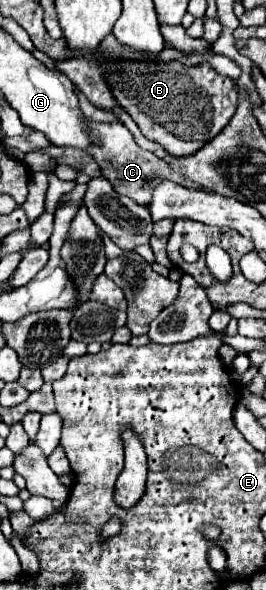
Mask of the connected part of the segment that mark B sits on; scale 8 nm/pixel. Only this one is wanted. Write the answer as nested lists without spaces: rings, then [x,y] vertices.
[[[155,60],[117,62],[117,64],[107,66],[107,82],[109,82],[119,106],[137,122],[141,132],[149,140],[161,144],[165,148],[165,152],[169,152],[171,156],[191,156],[191,154],[199,152],[201,146],[205,146],[209,140],[213,140],[229,124],[229,120],[233,118],[233,114],[237,110],[239,94],[237,94],[235,82],[227,76],[217,74],[207,64],[187,68],[179,62],[167,62],[167,64],[155,62]]]

